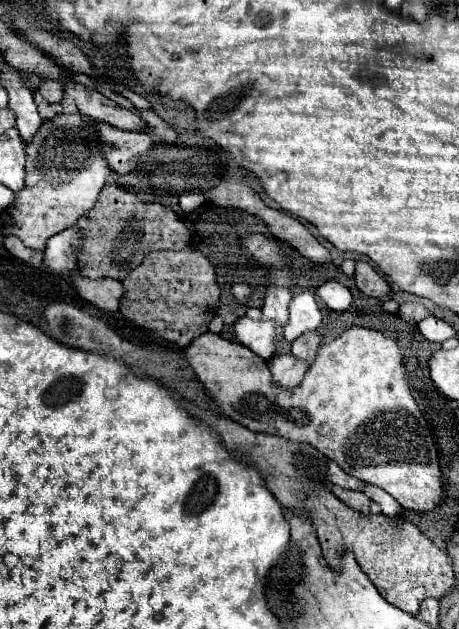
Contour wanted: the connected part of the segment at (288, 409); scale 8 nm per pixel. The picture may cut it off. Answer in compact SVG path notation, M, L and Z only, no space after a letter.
M351 327L331 343L321 345L305 379L293 389L273 383L265 359L215 333L197 337L185 355L197 379L233 421L257 433L311 443L345 473L381 487L405 509L431 511L439 503L437 449L407 383L403 353L383 333Z

